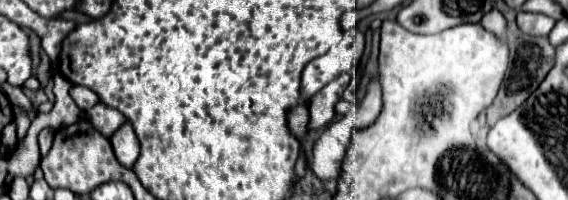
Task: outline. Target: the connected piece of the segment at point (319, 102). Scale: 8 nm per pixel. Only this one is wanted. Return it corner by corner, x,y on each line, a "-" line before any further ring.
341,74
336,78
336,82
330,82
330,86
324,86
318,94
314,94
316,98
310,100
310,104
308,104
308,110
310,110
310,126
308,128
310,130
326,128
334,120
334,116
336,116
334,106
342,98
350,80
349,74

